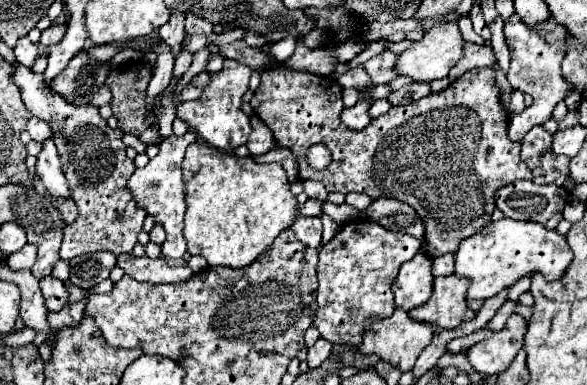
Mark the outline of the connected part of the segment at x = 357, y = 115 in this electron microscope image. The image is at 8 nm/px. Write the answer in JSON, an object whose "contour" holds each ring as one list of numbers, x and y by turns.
{"contour":[[358,100,352,108,344,108,342,114,340,114,340,122,346,126,346,128,352,128,352,130,362,130,368,126,370,118,368,118,368,108,370,108,372,102,364,104,362,100]]}

